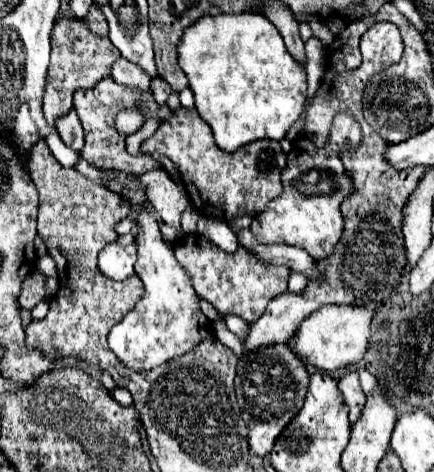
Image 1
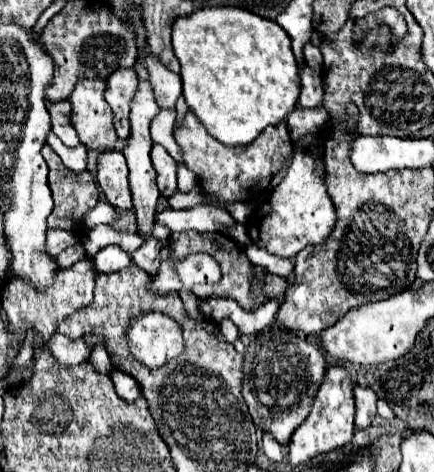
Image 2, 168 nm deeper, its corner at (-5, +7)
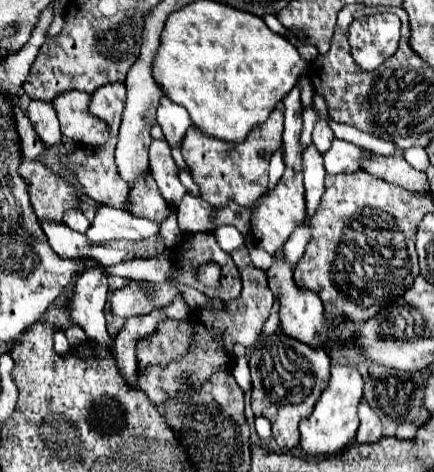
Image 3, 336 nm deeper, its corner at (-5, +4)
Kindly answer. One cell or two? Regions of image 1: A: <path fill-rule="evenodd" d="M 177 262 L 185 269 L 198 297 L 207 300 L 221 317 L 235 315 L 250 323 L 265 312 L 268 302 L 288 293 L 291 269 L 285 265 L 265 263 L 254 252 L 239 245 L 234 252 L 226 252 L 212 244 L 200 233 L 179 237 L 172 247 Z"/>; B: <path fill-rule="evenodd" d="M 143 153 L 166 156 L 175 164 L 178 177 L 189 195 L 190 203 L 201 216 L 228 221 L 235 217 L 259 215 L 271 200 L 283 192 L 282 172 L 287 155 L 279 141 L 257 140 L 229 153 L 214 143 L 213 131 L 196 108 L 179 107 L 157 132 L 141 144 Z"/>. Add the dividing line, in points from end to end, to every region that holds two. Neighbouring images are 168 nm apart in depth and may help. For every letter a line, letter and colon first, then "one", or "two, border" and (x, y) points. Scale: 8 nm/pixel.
A: one
B: one

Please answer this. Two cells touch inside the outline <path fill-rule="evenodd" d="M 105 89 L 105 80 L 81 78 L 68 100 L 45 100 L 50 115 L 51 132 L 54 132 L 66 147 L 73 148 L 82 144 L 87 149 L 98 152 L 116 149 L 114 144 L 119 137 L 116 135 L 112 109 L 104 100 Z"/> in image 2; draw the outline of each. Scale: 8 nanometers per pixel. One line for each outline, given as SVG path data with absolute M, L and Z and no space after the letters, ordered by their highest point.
M81 78L78 80L78 84L75 85L74 90L72 90L70 97L68 97L71 105L71 128L75 129L82 145L86 146L87 149L98 152L116 149L114 144L119 139L115 131L112 109L104 100L105 89L105 80Z
M45 100L45 105L50 115L51 132L54 132L66 147L78 147L81 143L75 129L71 128L69 101Z

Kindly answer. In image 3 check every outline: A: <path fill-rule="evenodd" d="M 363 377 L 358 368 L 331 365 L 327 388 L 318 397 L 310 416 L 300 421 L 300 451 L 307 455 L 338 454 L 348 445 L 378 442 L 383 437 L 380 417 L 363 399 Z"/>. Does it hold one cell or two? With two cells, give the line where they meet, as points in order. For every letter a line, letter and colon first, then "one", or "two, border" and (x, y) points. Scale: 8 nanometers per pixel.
A: two, border (363, 399), (356, 409), (358, 424), (354, 436), (355, 441)

